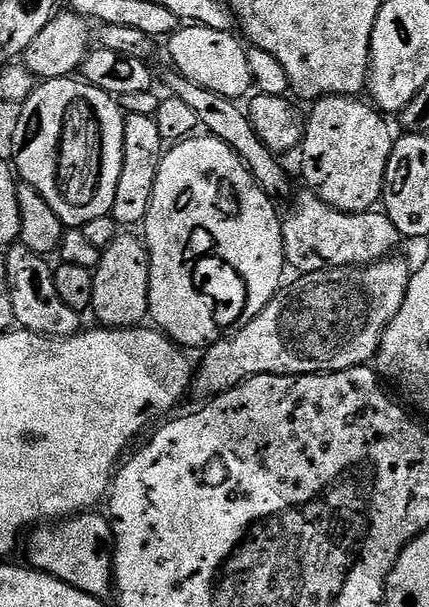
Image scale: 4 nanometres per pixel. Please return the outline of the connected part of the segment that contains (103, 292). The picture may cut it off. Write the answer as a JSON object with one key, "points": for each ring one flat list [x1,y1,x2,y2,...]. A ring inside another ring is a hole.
{"points":[[133,233,118,234,117,240,101,253,99,265,93,271,95,297,91,315,100,326,110,329,135,327,146,322,149,314,149,253,145,244]]}

